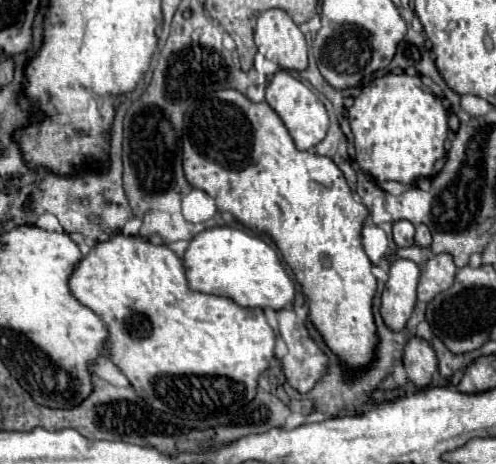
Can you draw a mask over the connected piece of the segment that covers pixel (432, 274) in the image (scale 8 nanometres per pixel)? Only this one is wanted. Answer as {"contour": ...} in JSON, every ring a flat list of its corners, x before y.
{"contour":[[449,254,431,256,419,278,419,286,417,286,419,302,427,304,429,300,433,300,433,296,437,296,437,292,445,292,445,288,453,284,455,274,457,268]]}

